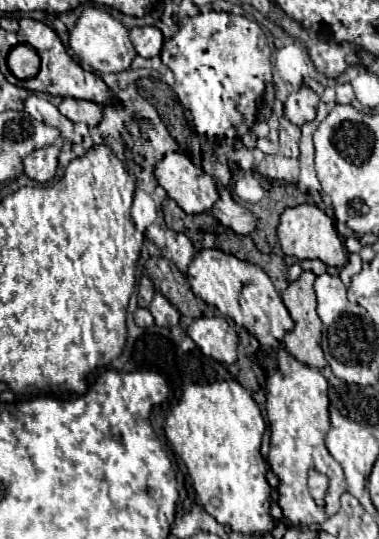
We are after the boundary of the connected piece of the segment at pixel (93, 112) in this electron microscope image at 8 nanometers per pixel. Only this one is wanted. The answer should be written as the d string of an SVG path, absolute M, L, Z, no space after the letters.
M73 97L63 99L63 103L59 105L59 111L65 117L69 117L73 123L83 123L87 127L99 125L99 121L103 117L101 105L97 105L93 101L85 101L85 99L73 99Z

